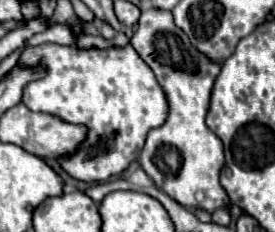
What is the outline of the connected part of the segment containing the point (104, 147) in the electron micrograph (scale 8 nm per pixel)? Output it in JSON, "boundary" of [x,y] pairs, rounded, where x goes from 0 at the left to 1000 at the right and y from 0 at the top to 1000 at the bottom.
{"boundary":[[[160,185],[145,203],[102,203],[65,280],[153,280],[175,306],[160,341],[87,375],[80,444],[116,478],[160,478],[225,522],[320,547],[320,591],[284,659],[211,685],[218,711],[291,780],[385,780],[407,754],[436,754],[509,668],[538,565],[604,522],[604,401],[473,194],[451,211],[305,220],[255,194]]]}

